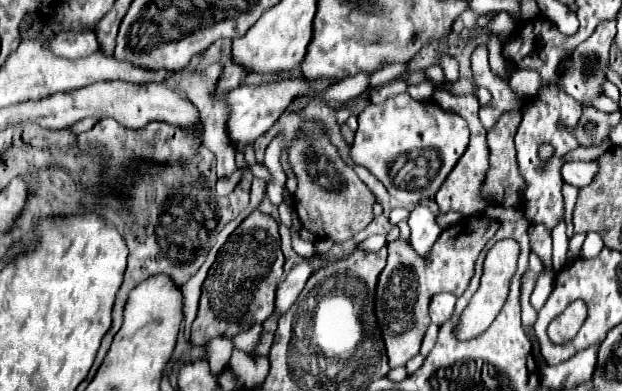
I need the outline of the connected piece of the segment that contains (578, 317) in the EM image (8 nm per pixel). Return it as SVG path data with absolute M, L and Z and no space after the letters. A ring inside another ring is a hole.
M575 300L565 308L565 312L561 312L549 324L548 336L556 344L569 342L575 337L586 318L587 304L583 300Z

